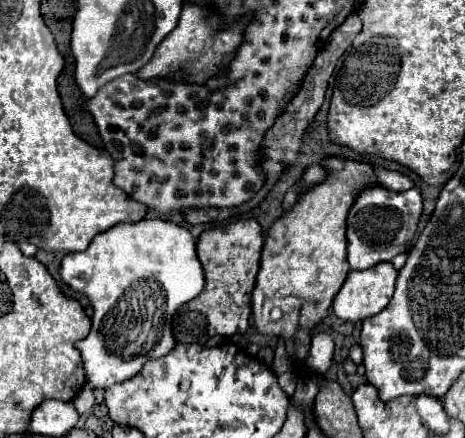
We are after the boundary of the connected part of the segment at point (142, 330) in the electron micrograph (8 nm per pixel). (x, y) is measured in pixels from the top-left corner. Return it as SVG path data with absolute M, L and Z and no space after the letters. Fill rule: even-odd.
M165 218L121 222L97 234L87 250L65 254L59 274L65 284L85 294L95 310L89 336L77 342L93 388L133 378L153 358L159 340L159 348L173 348L175 338L169 326L173 314L205 286L191 232Z

